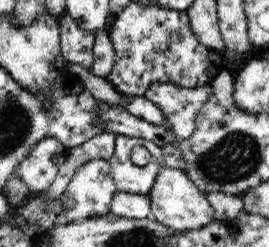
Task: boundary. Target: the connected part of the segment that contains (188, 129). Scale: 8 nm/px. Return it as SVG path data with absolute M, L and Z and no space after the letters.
M154 82L148 86L144 98L153 102L166 117L163 128L173 138L185 139L194 133L196 116L210 93L210 84L184 88L177 84Z

